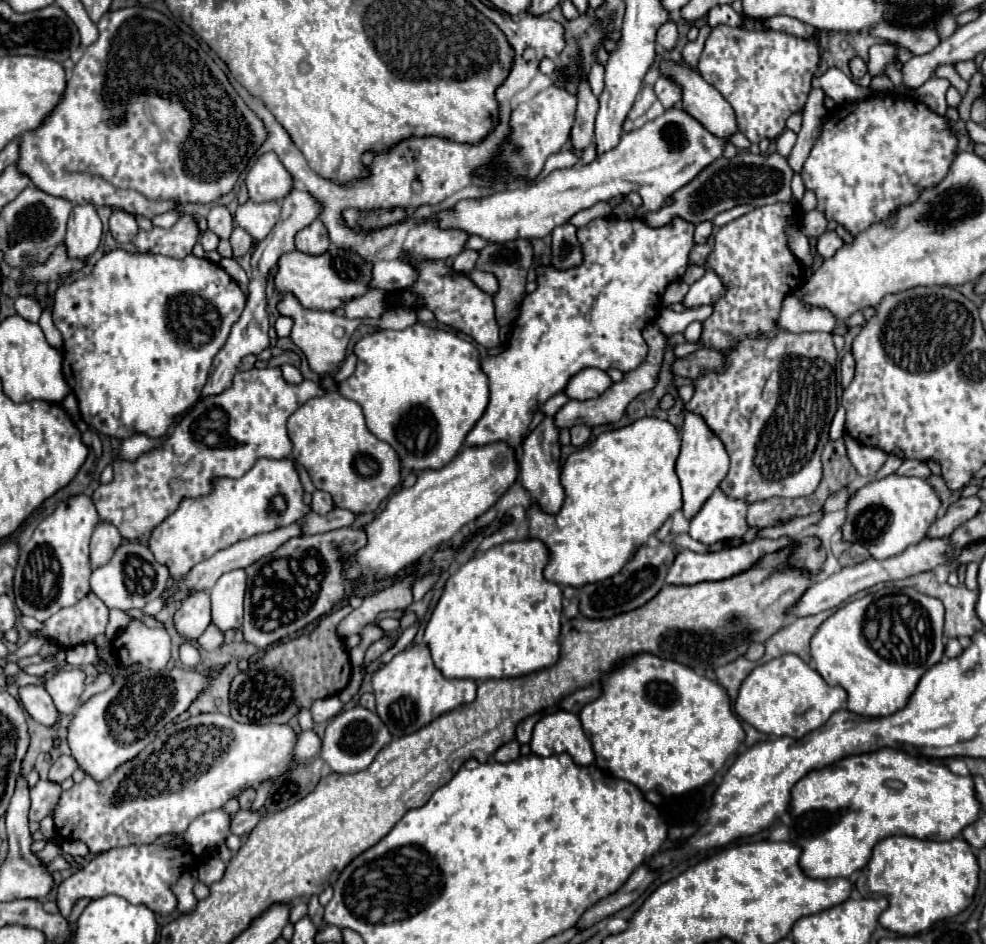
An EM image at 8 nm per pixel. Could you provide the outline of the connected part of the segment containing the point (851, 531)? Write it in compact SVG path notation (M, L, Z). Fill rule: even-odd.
M888 476L880 482L872 482L854 492L848 502L848 516L844 522L844 540L866 542L868 552L874 558L890 558L902 554L908 546L922 540L922 534L934 524L940 510L940 498L932 486L922 478Z

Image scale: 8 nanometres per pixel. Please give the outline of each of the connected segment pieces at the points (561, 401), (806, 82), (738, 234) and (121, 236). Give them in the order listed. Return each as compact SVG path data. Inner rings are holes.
M562 392L562 394L556 394L554 398L550 398L550 400L542 406L542 414L556 414L566 402L568 402L568 398L566 398L564 392Z
M718 26L706 40L698 72L730 102L738 118L738 130L746 134L752 144L758 144L764 138L776 140L786 128L786 120L802 110L812 90L810 80L818 62L818 48L810 40L774 30L750 32L744 28Z
M778 202L778 204L754 208L752 212L744 214L744 216L740 216L740 218L736 218L736 220L732 220L730 224L726 224L726 226L720 228L720 232L718 232L716 238L714 238L714 252L712 252L710 258L708 258L708 268L712 268L718 276L722 276L722 280L724 280L724 284L726 284L726 294L714 304L714 306L716 306L714 314L704 322L704 332L702 332L700 342L702 342L704 346L708 346L708 348L720 348L720 350L724 350L724 348L736 346L736 350L732 350L732 352L728 354L730 364L728 364L728 368L726 368L722 374L710 372L710 374L700 376L700 378L696 380L696 392L694 392L692 400L684 406L684 410L692 410L692 412L700 414L700 416L706 420L706 424L708 424L708 426L718 434L718 438L724 442L724 446L726 446L726 450L728 450L728 454L730 454L730 462L732 462L732 464L730 464L728 476L720 482L720 488L722 488L722 492L724 492L726 496L736 498L736 500L742 500L742 502L746 502L746 504L754 504L754 502L758 502L758 500L766 500L766 498L772 498L772 496L784 496L784 498L810 496L810 494L818 488L818 484L820 484L820 480L822 480L822 460L820 460L820 456L822 456L822 450L824 450L824 446L826 446L826 442L828 442L830 422L832 422L832 418L834 418L834 414L836 414L836 406L838 406L838 402L836 402L836 372L834 372L834 366L836 366L836 348L834 348L834 344L832 344L832 334L824 334L824 332L790 334L790 332L780 330L780 328L774 324L774 320L776 320L776 316L778 316L778 310L780 310L782 298L784 298L786 294L794 292L794 290L804 282L802 264L800 264L800 262L796 260L796 256L790 252L790 248L788 248L788 238L786 238L786 232L784 232L786 224L796 224L796 222L798 222L798 208L796 208L792 202L788 202L788 204ZM758 332L764 334L764 336L762 336L762 338L756 338Z
M114 210L110 216L110 234L118 244L132 242L138 234L136 218L124 210Z

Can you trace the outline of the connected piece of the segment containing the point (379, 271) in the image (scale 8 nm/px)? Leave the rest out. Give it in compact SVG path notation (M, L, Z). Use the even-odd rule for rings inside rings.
M376 262L372 268L372 278L370 278L370 290L386 290L386 292L394 292L406 286L412 286L412 282L416 280L416 270L406 264L406 262Z

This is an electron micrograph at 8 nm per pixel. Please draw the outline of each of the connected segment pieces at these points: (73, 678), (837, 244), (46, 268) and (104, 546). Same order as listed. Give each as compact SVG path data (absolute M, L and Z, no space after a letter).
M60 670L46 682L46 692L52 696L60 714L72 714L84 692L86 674L82 670Z
M824 232L824 234L818 238L816 250L818 250L818 254L820 254L822 258L832 258L840 248L842 248L842 240L838 238L836 232Z
M60 244L60 246L52 252L52 256L48 258L46 264L26 266L24 272L26 272L28 278L38 280L38 282L58 282L58 278L70 276L72 272L78 272L82 266L84 266L84 262L70 260L70 258L66 256L64 244Z
M100 522L92 534L92 542L90 542L90 564L92 570L96 570L98 566L106 566L106 562L110 562L110 558L114 556L114 550L120 546L122 538L118 534L118 530L110 524Z

